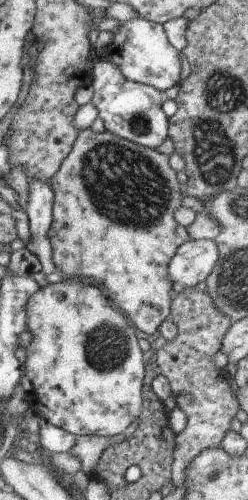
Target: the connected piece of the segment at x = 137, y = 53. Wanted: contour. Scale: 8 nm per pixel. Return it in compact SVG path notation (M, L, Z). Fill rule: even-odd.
M138 17L122 21L119 30L116 28L112 36L114 40L107 48L106 57L123 70L128 80L152 86L159 92L170 90L179 84L181 52L170 44L162 24Z

